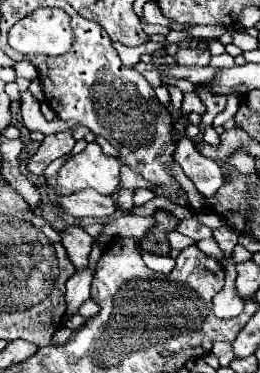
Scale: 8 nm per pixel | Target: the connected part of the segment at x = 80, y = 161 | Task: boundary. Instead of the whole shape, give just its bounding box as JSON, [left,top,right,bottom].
[47,142,121,196]

